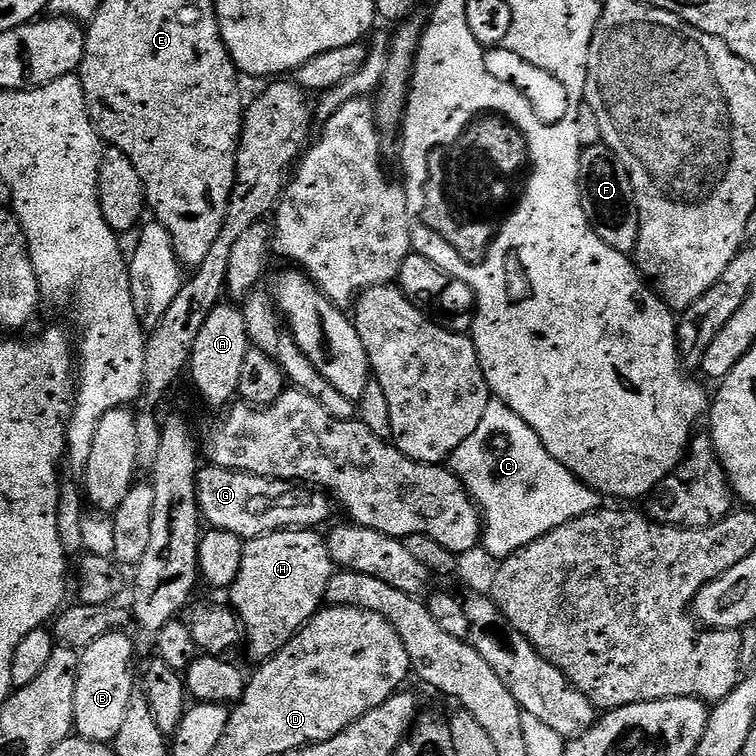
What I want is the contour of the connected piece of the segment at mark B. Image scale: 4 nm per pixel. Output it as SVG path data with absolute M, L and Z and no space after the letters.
M127 631L104 634L91 642L80 652L78 666L78 686L74 686L74 732L84 740L93 740L99 744L111 745L122 726L126 706L130 706L130 698L134 691L132 685L132 659L137 659L138 648L128 637Z

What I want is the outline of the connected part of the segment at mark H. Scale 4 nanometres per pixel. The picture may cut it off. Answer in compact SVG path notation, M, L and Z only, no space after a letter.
M285 530L271 532L245 543L242 570L238 570L238 578L230 589L230 607L242 625L250 655L267 658L280 652L282 646L286 646L286 642L290 642L290 638L294 638L325 603L326 586L332 577L334 565L325 537L320 534L316 530Z

